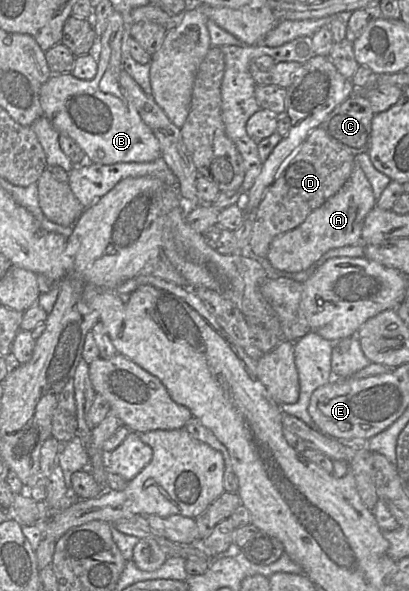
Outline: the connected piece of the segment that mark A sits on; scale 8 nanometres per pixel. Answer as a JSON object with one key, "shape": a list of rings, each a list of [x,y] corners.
{"shape":[[[355,162],[349,179],[336,194],[311,212],[301,225],[273,239],[267,254],[269,263],[277,270],[296,273],[309,268],[331,249],[361,243],[365,218],[375,206],[372,186]]]}

